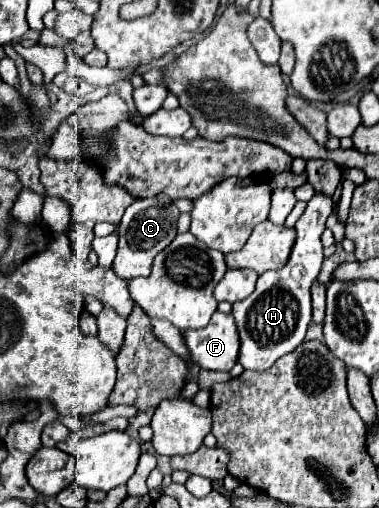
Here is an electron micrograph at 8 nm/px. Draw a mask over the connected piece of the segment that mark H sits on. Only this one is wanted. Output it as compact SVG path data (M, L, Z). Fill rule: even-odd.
M315 193L305 213L299 217L295 231L297 241L291 253L291 261L279 271L267 271L257 279L255 291L243 299L233 303L233 317L241 337L241 351L239 363L245 369L265 371L269 369L279 357L291 353L307 333L311 323L311 285L317 279L323 263L323 247L321 247L321 233L325 229L325 221L333 211L333 199L323 193Z

